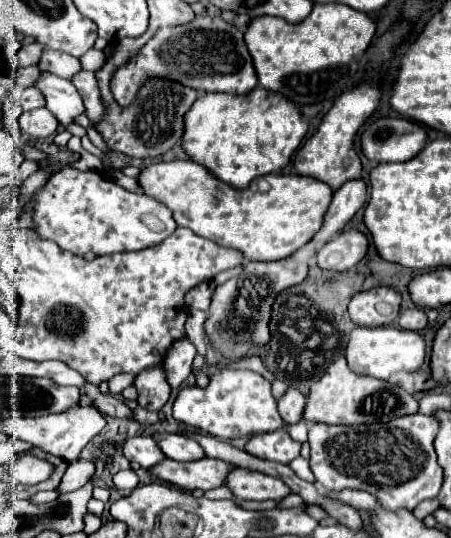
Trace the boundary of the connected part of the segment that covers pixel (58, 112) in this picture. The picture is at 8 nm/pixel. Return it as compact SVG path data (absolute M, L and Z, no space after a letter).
M41 72L33 86L45 96L45 108L55 114L61 126L71 124L75 116L85 112L83 100L79 100L79 92L75 92L75 86L69 80L51 72Z

